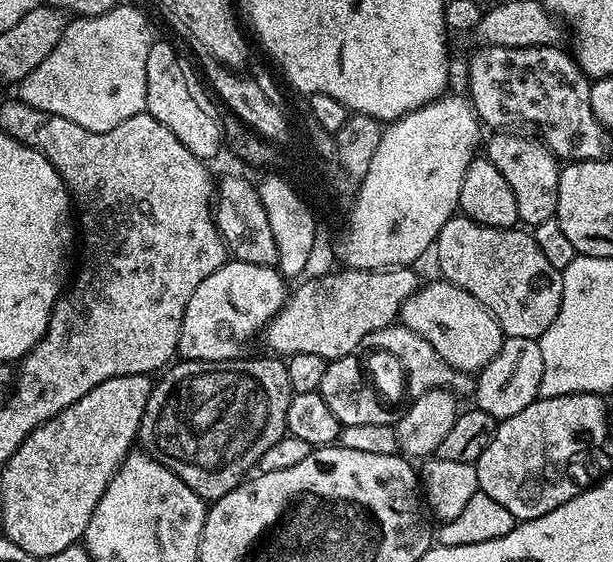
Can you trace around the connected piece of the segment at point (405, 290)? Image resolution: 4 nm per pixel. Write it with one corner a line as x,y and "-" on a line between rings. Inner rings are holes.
409,267
383,271
340,270
334,275
321,275
318,279
306,278
306,283
286,298
285,305
263,332
263,340
273,350
270,352
274,356
319,353
319,357
332,361
352,355
372,331
398,322
401,306
419,286
416,273

